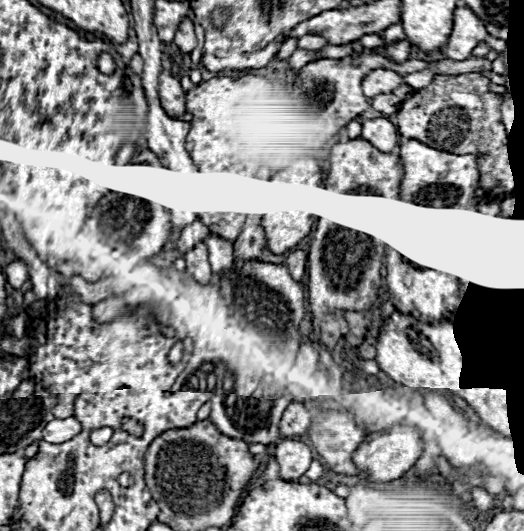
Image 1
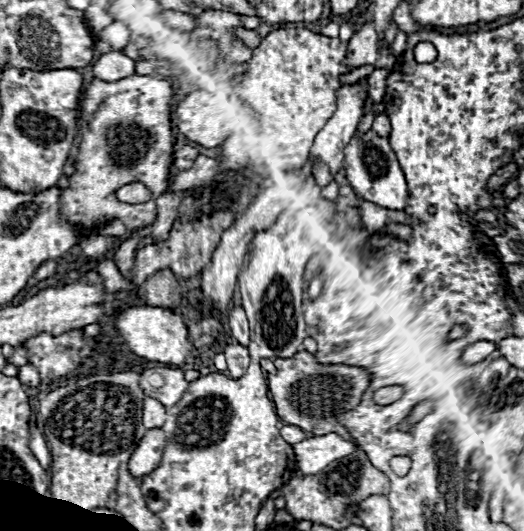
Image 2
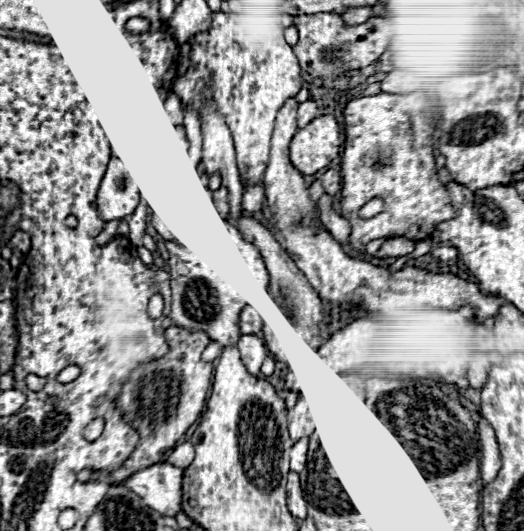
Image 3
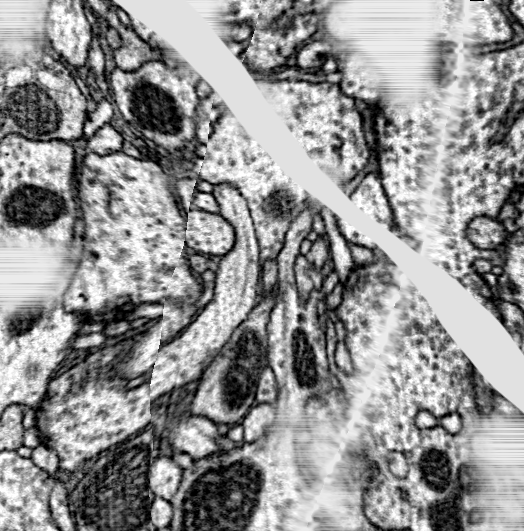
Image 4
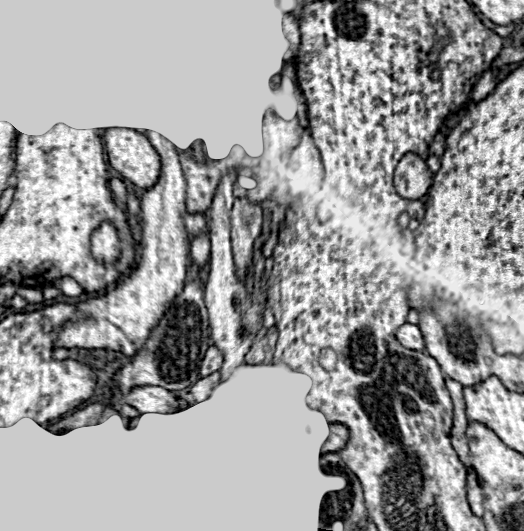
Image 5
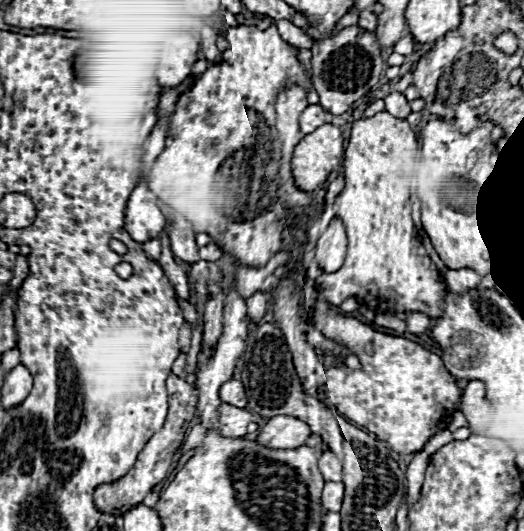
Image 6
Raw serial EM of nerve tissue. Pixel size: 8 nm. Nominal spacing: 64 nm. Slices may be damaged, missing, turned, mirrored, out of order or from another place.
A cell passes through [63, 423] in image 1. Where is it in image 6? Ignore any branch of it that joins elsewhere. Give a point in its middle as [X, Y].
[18, 385]

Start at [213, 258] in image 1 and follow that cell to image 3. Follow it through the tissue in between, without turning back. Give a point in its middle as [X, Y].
[254, 195]

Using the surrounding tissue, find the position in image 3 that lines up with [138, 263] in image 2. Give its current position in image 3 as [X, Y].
[370, 272]

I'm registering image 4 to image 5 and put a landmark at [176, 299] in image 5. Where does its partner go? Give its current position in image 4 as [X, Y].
[242, 322]

